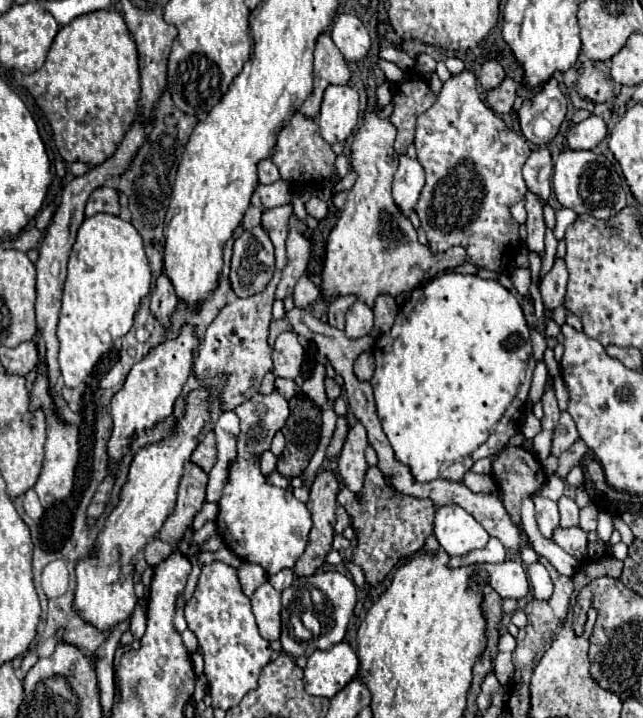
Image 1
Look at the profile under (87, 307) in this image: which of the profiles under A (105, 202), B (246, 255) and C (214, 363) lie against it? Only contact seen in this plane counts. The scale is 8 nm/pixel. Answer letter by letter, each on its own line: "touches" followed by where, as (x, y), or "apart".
A: touches (102, 212)
B: apart
C: apart

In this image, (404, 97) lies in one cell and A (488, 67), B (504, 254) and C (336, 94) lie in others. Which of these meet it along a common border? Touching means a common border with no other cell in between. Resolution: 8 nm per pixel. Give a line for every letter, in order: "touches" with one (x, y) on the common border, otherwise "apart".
A: apart
B: touches (421, 114)
C: apart

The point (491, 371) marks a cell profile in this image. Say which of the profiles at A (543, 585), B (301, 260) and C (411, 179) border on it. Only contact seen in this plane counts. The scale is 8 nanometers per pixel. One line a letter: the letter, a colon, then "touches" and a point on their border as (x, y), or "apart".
A: apart
B: apart
C: apart

